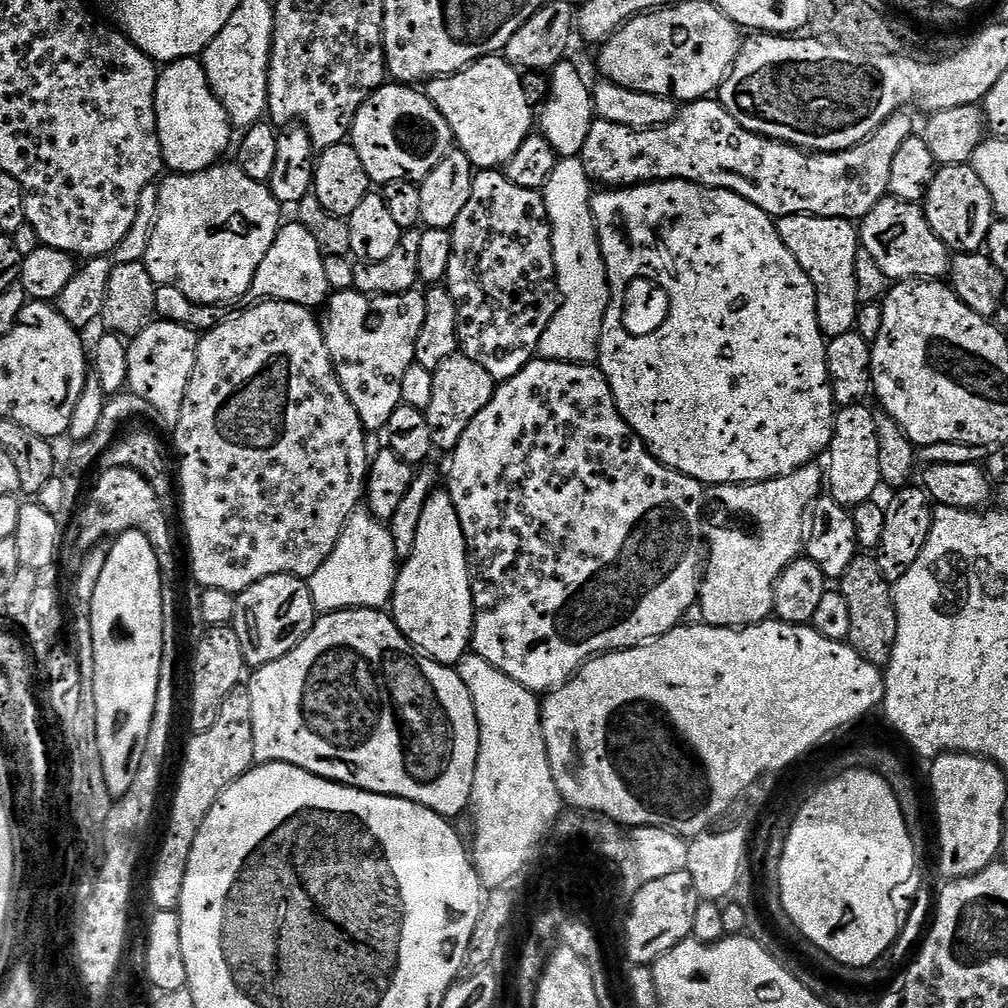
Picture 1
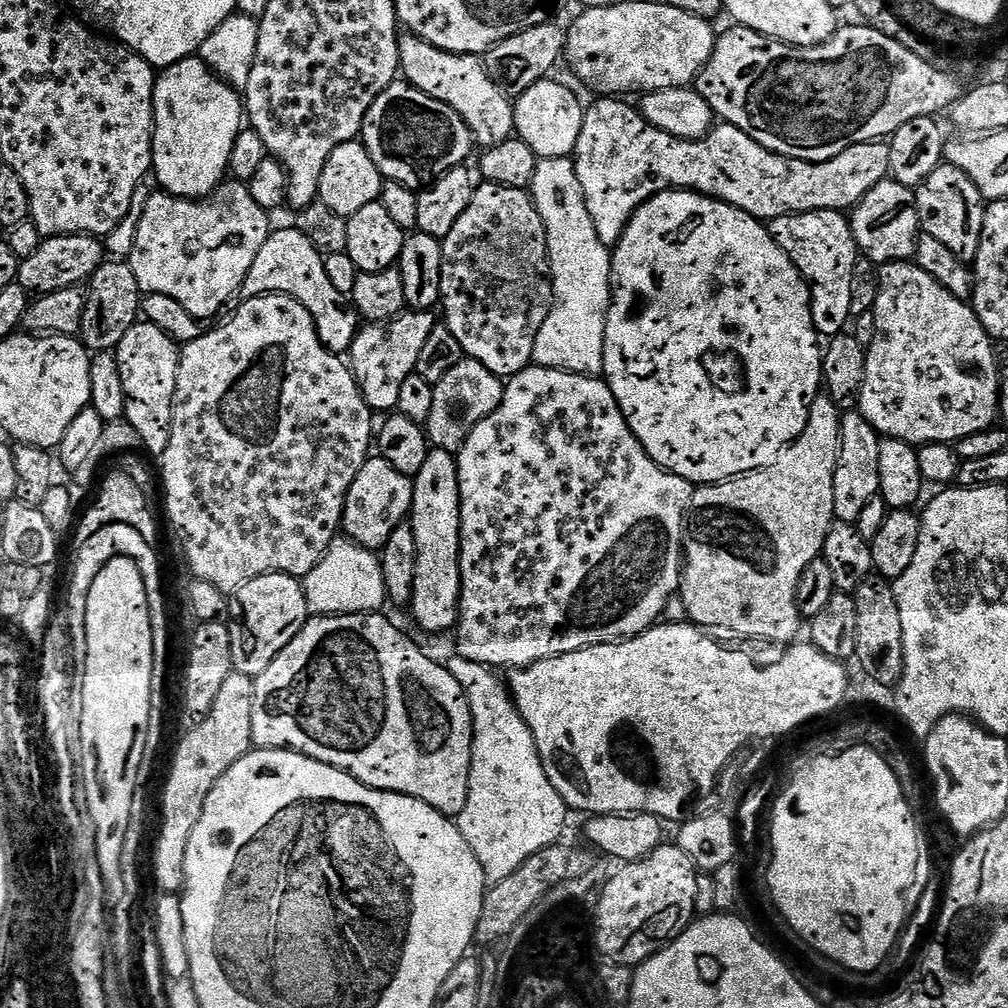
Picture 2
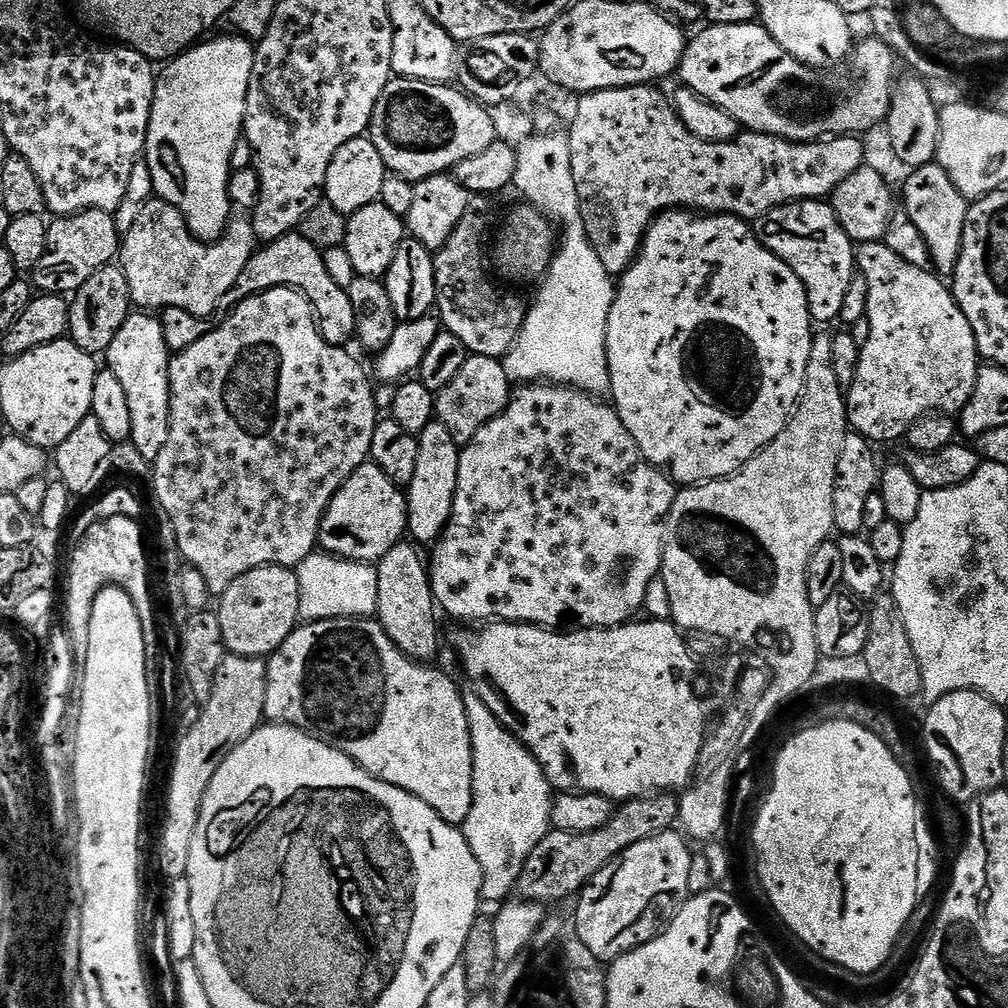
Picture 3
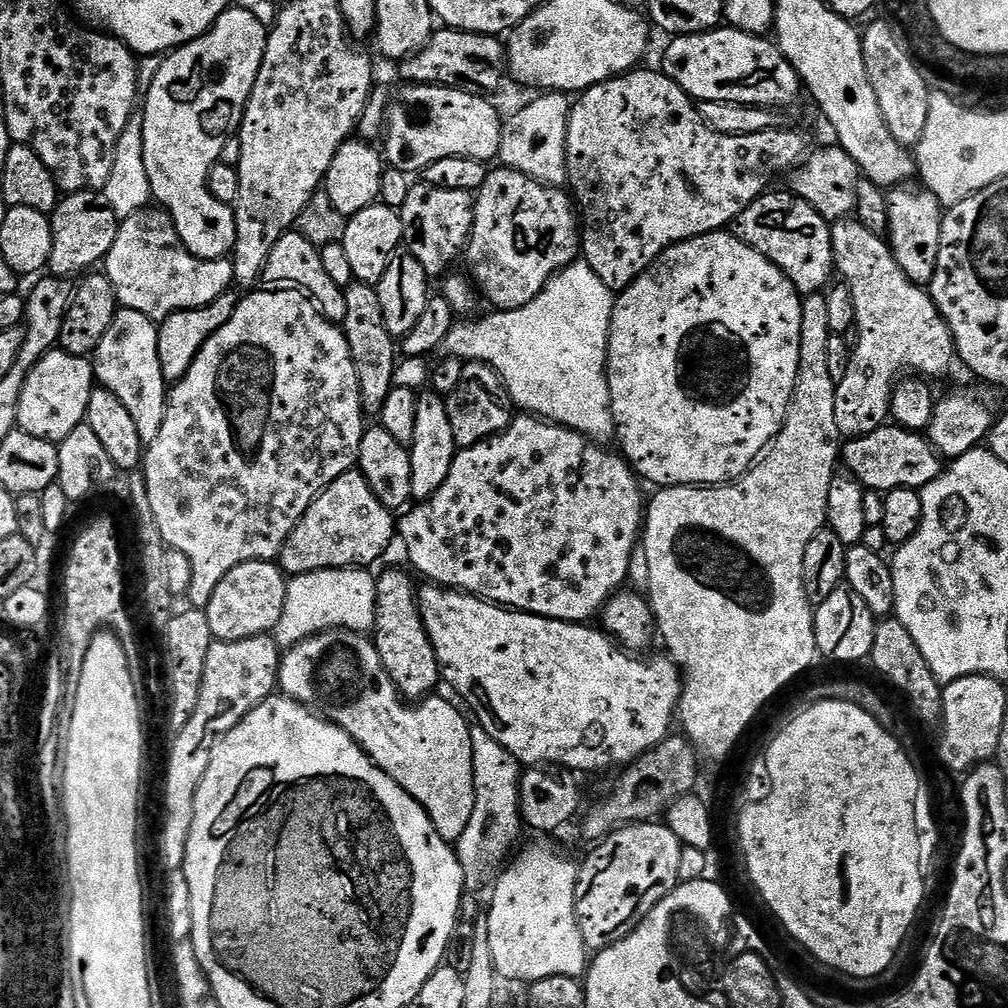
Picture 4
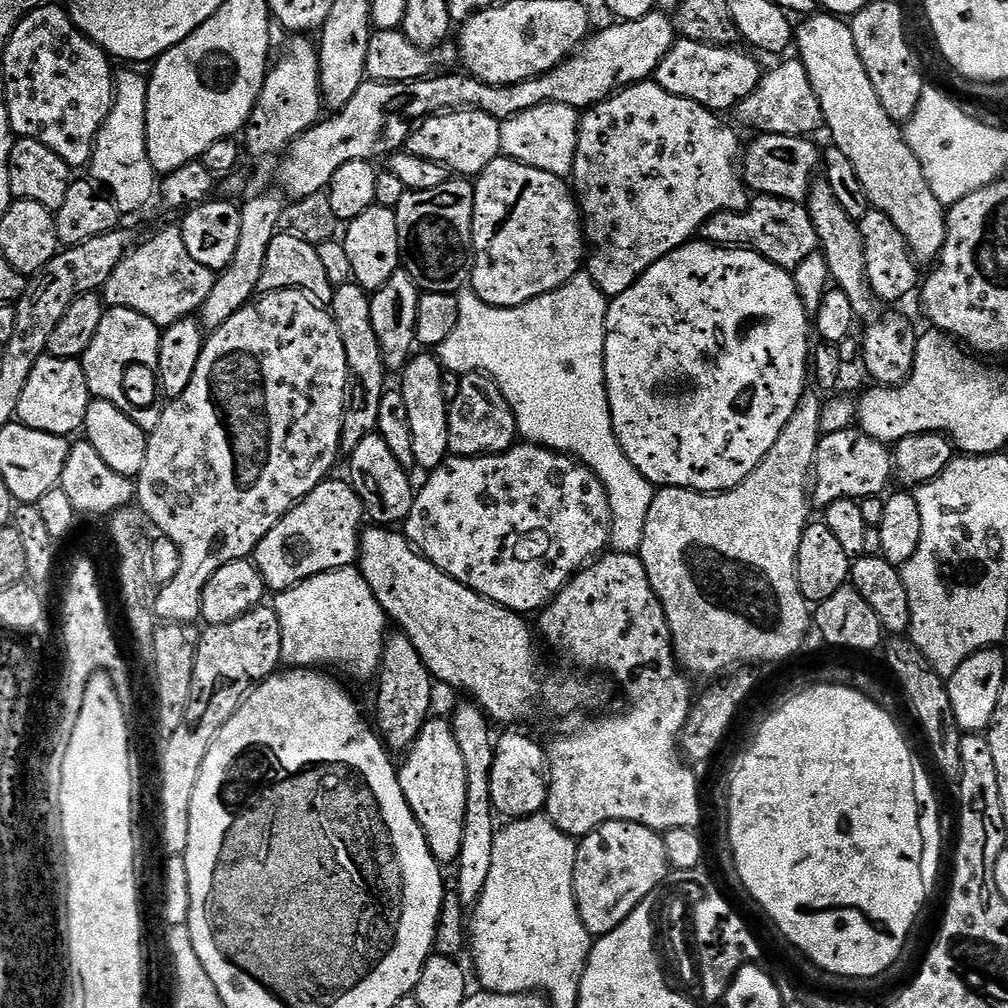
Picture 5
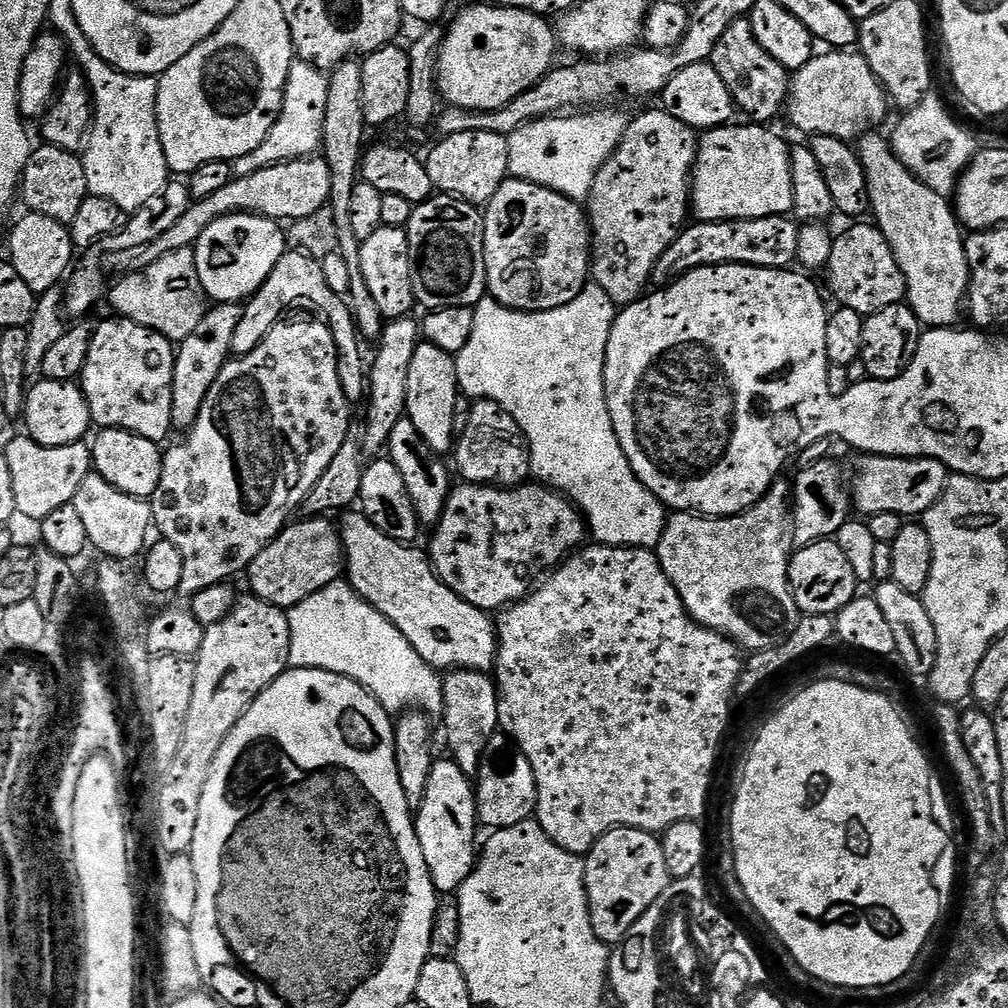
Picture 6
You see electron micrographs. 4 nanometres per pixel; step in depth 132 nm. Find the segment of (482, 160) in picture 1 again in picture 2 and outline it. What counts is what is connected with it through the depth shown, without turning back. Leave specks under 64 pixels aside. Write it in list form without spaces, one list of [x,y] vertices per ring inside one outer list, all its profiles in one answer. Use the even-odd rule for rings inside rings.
[[[419,38],[411,42],[413,52],[404,50],[400,54],[400,72],[407,83],[422,90],[422,94],[430,94],[430,98],[438,98],[438,102],[446,102],[451,106],[466,122],[473,141],[481,149],[493,148],[513,139],[516,130],[513,101],[509,93],[490,78],[479,55],[440,52]]]

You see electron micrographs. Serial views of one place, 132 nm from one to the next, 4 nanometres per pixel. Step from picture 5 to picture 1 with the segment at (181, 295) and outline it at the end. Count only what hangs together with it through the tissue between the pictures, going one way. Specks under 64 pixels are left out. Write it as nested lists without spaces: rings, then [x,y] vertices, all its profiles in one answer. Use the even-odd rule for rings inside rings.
[[[217,162],[205,172],[168,174],[159,181],[157,216],[142,261],[157,286],[174,286],[196,304],[220,306],[227,300],[247,297],[266,250],[270,250],[282,227],[282,206],[268,185],[247,176],[239,163],[224,163]]]

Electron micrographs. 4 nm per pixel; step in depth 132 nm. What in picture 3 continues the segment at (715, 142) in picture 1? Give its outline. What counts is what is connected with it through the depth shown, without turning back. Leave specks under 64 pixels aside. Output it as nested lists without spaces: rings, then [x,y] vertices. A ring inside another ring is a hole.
[[[636,84],[632,88],[603,88],[600,92],[590,92],[580,97],[579,113],[567,129],[566,135],[570,146],[570,166],[574,174],[574,186],[578,190],[578,202],[580,203],[580,213],[582,222],[586,226],[586,238],[598,254],[602,261],[602,266],[614,278],[619,277],[635,260],[637,252],[640,250],[640,243],[644,241],[644,235],[652,221],[661,212],[669,210],[697,210],[704,214],[727,214],[739,216],[741,220],[749,222],[755,221],[756,217],[766,214],[771,208],[777,208],[783,204],[792,204],[796,200],[819,200],[827,197],[837,188],[850,174],[857,168],[863,167],[864,154],[862,141],[855,135],[831,137],[817,140],[810,144],[796,144],[793,140],[783,140],[777,136],[767,136],[761,132],[748,132],[737,135],[736,139],[728,140],[725,144],[711,144],[705,140],[699,140],[694,134],[686,130],[686,126],[678,118],[675,107],[659,92],[659,87],[647,84]]]

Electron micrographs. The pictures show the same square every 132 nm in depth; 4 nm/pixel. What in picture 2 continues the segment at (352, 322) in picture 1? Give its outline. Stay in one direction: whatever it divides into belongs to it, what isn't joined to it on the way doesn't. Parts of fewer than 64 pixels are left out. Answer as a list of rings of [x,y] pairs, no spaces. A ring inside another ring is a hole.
[[[408,310],[387,324],[368,324],[357,332],[350,349],[350,367],[356,384],[373,413],[388,414],[396,409],[402,382],[414,375],[418,354],[422,354],[422,346],[426,346],[426,338],[430,338],[437,323],[435,311]]]

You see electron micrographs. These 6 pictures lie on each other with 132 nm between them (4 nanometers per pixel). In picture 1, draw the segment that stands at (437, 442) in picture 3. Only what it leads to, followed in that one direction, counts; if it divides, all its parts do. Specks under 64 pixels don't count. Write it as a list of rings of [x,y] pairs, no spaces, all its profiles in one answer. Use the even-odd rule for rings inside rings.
[[[447,490],[430,494],[426,510],[422,510],[422,522],[418,522],[418,538],[414,550],[399,565],[396,585],[390,601],[390,615],[396,621],[398,630],[411,642],[417,652],[432,657],[439,664],[455,666],[467,656],[472,643],[472,573],[468,567],[468,547],[462,534],[458,510]]]

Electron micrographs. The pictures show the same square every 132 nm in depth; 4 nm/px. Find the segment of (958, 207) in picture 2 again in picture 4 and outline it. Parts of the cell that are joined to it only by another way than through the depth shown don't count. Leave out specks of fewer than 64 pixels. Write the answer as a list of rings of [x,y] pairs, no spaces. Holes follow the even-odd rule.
[[[898,186],[887,193],[888,230],[887,243],[890,245],[898,266],[916,284],[931,285],[934,270],[938,266],[938,246],[942,238],[944,212],[938,198],[930,191],[915,192],[912,186]]]

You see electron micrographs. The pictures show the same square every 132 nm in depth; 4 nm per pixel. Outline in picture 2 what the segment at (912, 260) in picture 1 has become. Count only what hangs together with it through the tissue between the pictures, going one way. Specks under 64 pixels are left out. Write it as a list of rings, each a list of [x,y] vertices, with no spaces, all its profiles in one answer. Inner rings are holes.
[[[887,178],[878,182],[851,209],[850,223],[857,249],[873,264],[893,264],[896,260],[908,262],[915,257],[916,237],[922,231],[916,209],[916,193],[897,180]]]

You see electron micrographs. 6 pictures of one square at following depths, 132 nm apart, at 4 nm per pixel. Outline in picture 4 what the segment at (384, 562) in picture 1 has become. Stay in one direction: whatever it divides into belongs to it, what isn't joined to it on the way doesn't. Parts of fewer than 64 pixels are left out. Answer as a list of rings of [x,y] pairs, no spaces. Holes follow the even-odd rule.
[[[327,568],[288,580],[286,606],[274,629],[277,644],[287,650],[320,632],[368,634],[376,626],[376,576],[368,568]]]

